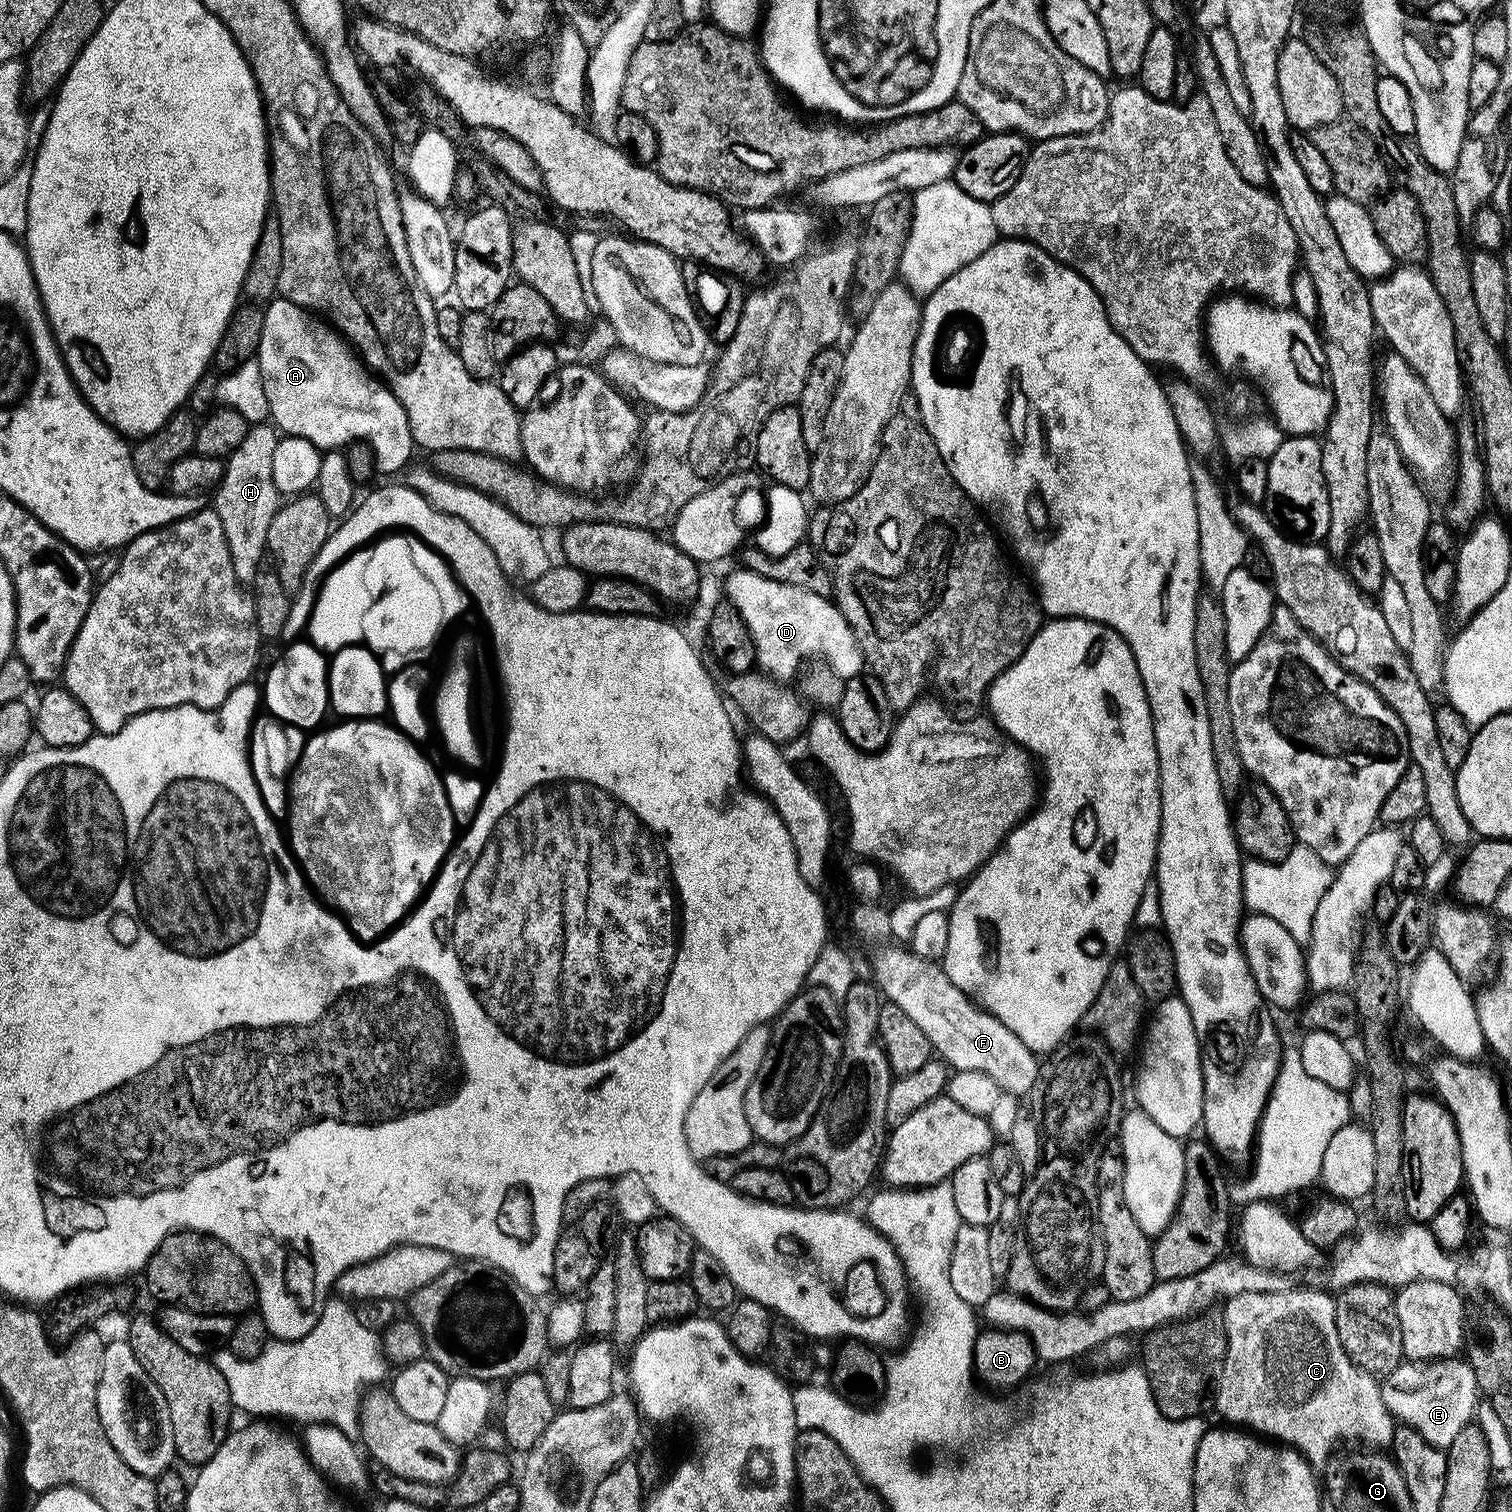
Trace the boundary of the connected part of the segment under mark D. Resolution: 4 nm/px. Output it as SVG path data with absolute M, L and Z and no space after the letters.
M737 567L737 572L728 576L724 584L724 592L727 603L736 609L736 613L742 618L746 630L750 630L750 638L754 642L756 651L756 664L761 673L767 674L773 681L787 682L796 671L801 671L800 663L811 656L817 656L817 661L823 662L835 670L844 681L852 676L861 675L865 671L866 661L864 651L860 649L856 641L854 630L846 622L840 609L827 596L819 596L798 586L790 586L782 582L774 582L770 578L762 578L762 574L754 574L749 568Z

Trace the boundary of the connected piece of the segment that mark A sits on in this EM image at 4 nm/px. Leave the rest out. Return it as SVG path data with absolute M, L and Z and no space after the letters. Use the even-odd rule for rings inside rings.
M275 297L264 308L262 341L256 359L262 370L269 417L281 433L306 439L321 450L343 450L356 440L365 441L372 448L379 475L402 472L411 463L416 447L405 408L387 384L373 375L352 346L325 321L284 297ZM375 420L392 420L392 427L388 424L371 427Z

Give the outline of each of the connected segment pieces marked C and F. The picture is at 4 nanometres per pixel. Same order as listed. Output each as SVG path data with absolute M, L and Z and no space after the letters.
M1296 1286L1287 1292L1251 1292L1231 1297L1222 1308L1224 1329L1226 1330L1226 1358L1214 1393L1214 1408L1220 1411L1220 1416L1224 1419L1221 1421L1232 1426L1239 1426L1241 1429L1259 1434L1261 1437L1271 1438L1285 1446L1291 1446L1297 1452L1301 1452L1304 1459L1313 1466L1327 1465L1333 1455L1332 1447L1335 1446L1336 1440L1344 1440L1347 1436L1353 1436L1356 1440L1365 1440L1368 1443L1365 1445L1375 1446L1380 1450L1387 1449L1392 1443L1394 1427L1393 1416L1388 1412L1382 1398L1381 1381L1377 1377L1371 1376L1366 1370L1359 1368L1350 1358L1350 1354L1346 1354L1346 1350L1342 1346L1342 1338L1338 1338L1336 1301L1331 1295L1327 1296L1327 1294L1329 1295L1327 1291L1324 1292L1315 1292L1312 1288Z
M890 944L874 960L874 982L881 995L907 1015L926 1034L933 1051L955 1071L978 1070L993 1078L1001 1091L1023 1096L1039 1081L1039 1059L1012 1030L973 1004L958 990L943 967L923 955L914 955L907 947Z

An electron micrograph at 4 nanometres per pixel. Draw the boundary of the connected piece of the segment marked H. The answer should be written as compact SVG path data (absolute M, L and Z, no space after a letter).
M256 422L249 427L246 438L238 450L226 457L224 476L214 489L214 510L222 518L222 530L226 530L226 542L230 546L230 562L234 562L234 574L238 582L250 586L266 560L270 522L280 509L282 495L275 488L273 457L278 432L271 423Z

